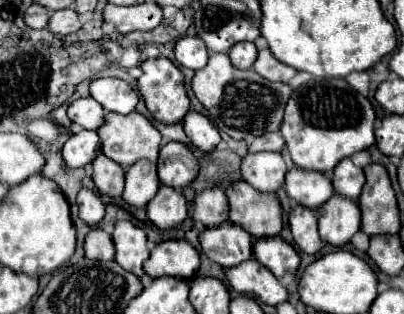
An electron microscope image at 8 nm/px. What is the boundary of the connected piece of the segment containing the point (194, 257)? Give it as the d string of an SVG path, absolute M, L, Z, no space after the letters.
M166 240L152 250L148 262L144 264L144 270L152 278L174 276L190 280L194 278L198 266L200 254L192 244L188 244L186 240Z

